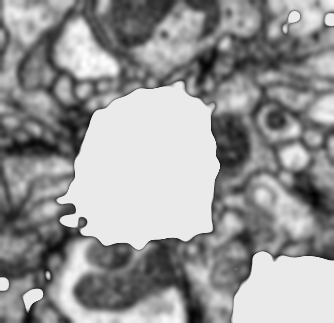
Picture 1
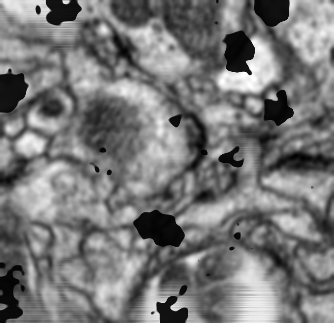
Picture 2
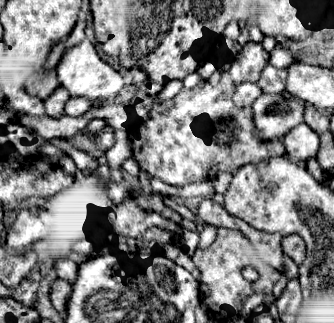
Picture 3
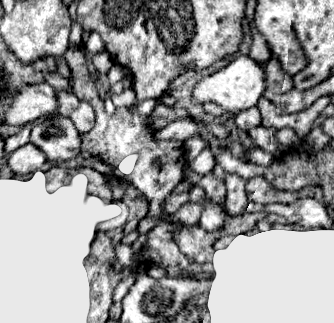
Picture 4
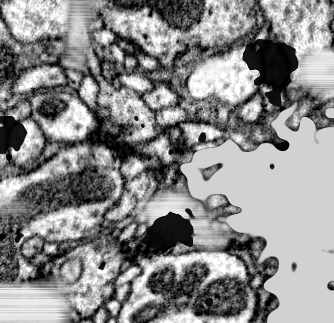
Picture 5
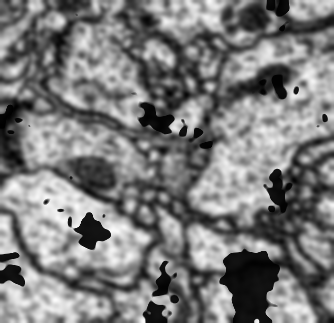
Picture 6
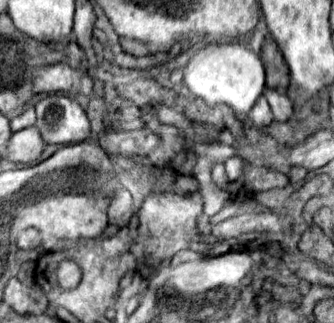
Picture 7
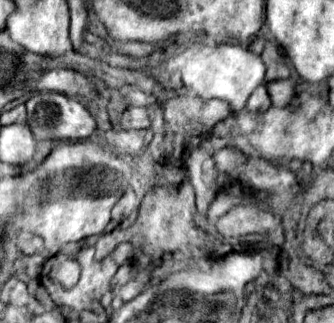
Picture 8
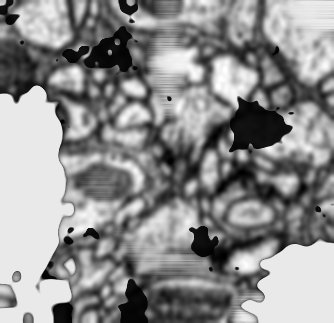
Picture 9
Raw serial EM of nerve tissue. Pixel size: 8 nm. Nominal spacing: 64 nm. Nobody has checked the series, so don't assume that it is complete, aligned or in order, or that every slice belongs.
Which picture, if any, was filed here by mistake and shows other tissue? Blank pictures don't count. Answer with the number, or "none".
6

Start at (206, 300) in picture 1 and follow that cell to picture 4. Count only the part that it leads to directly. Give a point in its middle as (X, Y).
(98, 274)

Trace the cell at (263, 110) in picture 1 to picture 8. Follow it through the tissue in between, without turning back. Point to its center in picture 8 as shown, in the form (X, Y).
(53, 115)

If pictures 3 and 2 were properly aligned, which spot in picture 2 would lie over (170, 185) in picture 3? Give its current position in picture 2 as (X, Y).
(163, 184)

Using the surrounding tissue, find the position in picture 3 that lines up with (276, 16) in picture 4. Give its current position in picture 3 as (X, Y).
(62, 1)

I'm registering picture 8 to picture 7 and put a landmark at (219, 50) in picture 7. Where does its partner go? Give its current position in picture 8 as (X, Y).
(218, 51)

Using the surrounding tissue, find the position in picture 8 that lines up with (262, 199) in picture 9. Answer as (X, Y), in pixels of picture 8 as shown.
(259, 204)

